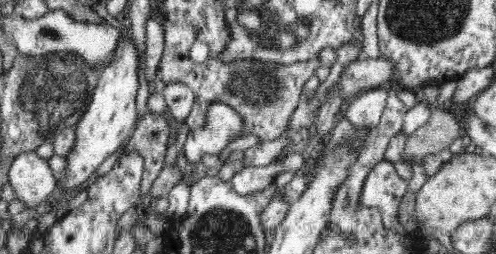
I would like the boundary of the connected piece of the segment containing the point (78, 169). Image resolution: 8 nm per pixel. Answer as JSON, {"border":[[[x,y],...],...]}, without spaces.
{"border":[[[129,24],[122,27],[121,43],[117,45],[109,65],[105,65],[105,69],[101,71],[92,101],[82,119],[75,125],[75,145],[65,157],[68,164],[64,171],[65,177],[61,181],[61,186],[66,192],[79,188],[85,183],[105,158],[117,151],[121,143],[132,136],[137,125],[135,102],[140,87],[139,71],[141,71],[142,58],[133,39],[129,37]]]}

